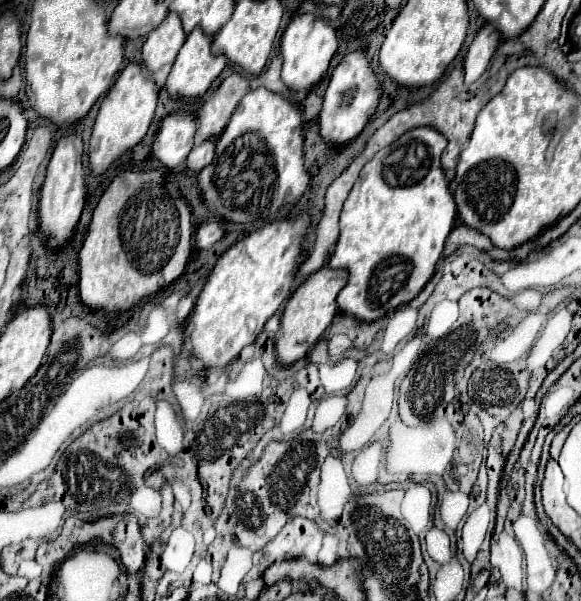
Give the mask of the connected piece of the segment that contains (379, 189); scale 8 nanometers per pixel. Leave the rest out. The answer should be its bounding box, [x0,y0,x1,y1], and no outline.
[329,127,457,323]

